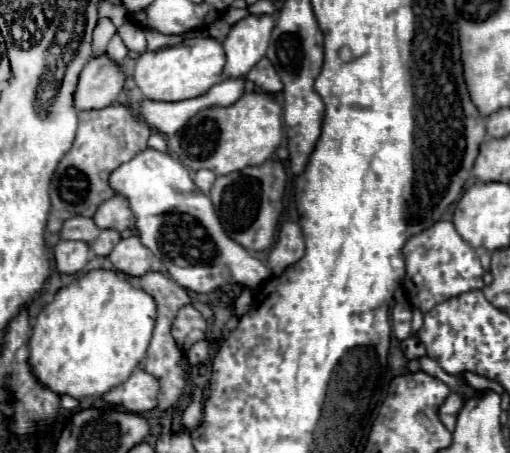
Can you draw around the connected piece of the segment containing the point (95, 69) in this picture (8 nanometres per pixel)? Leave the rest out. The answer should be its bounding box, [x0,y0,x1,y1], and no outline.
[74,56,126,112]

